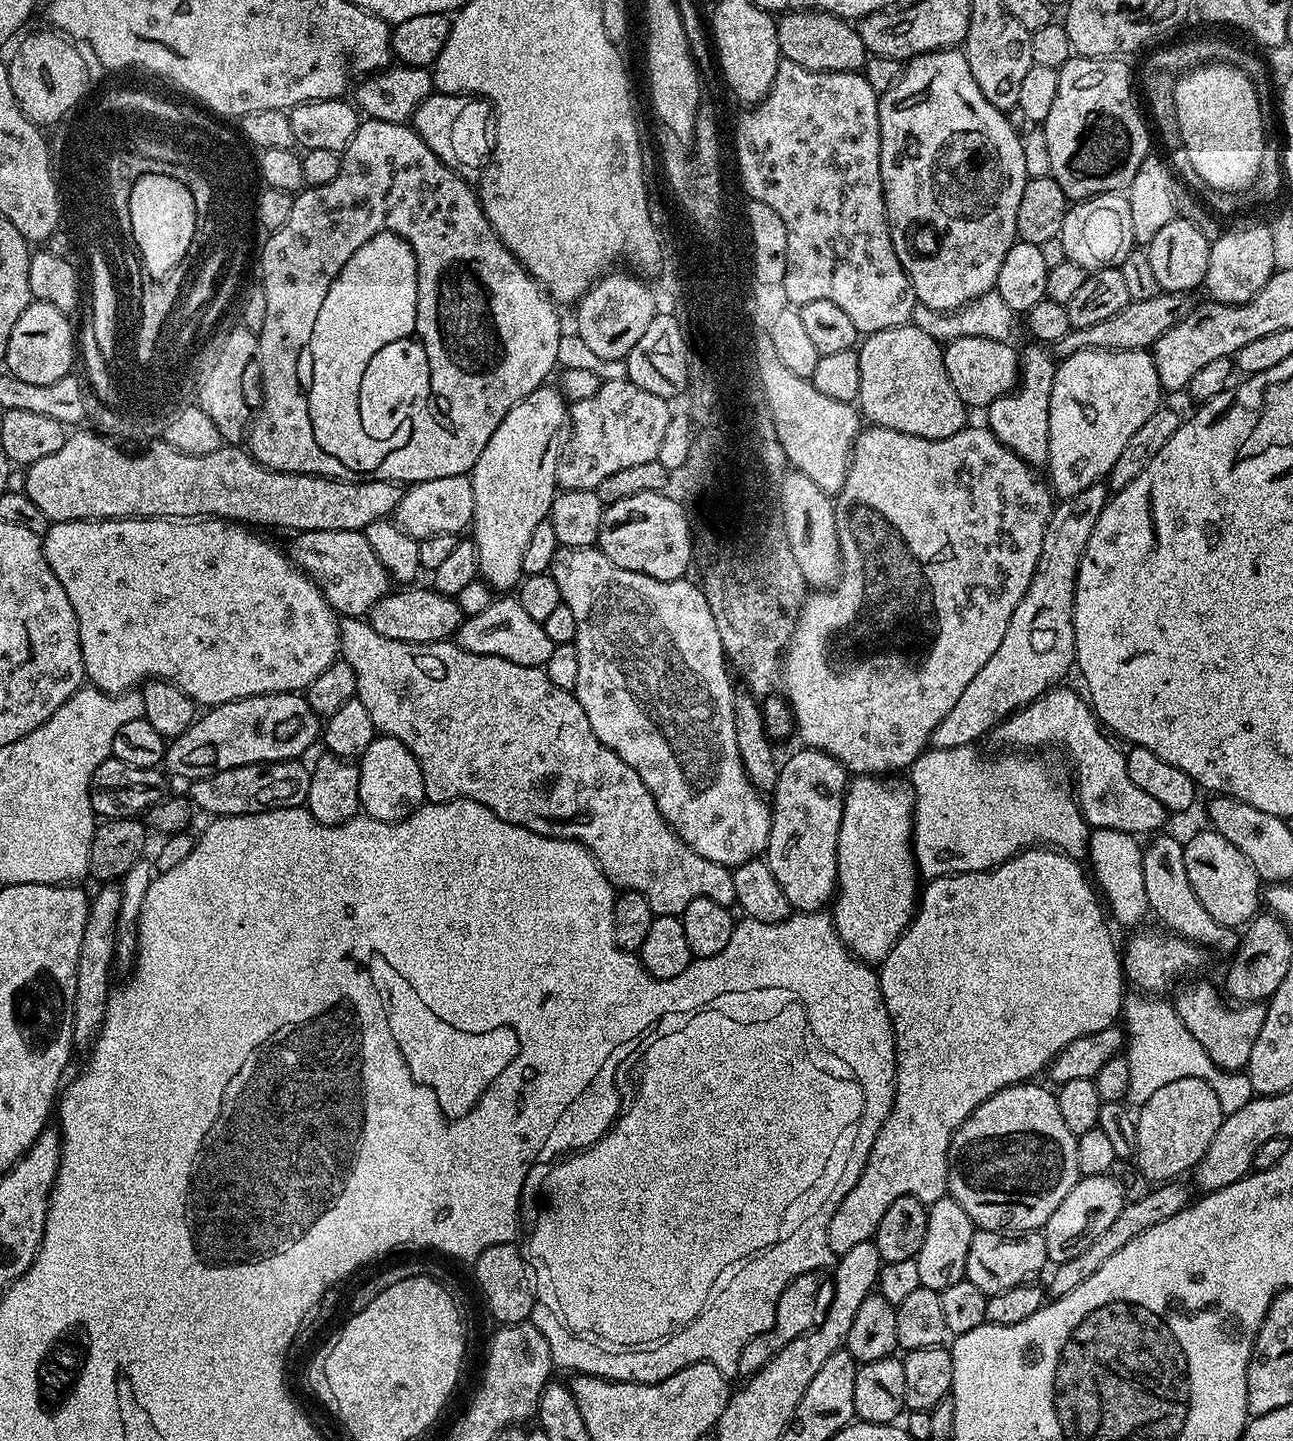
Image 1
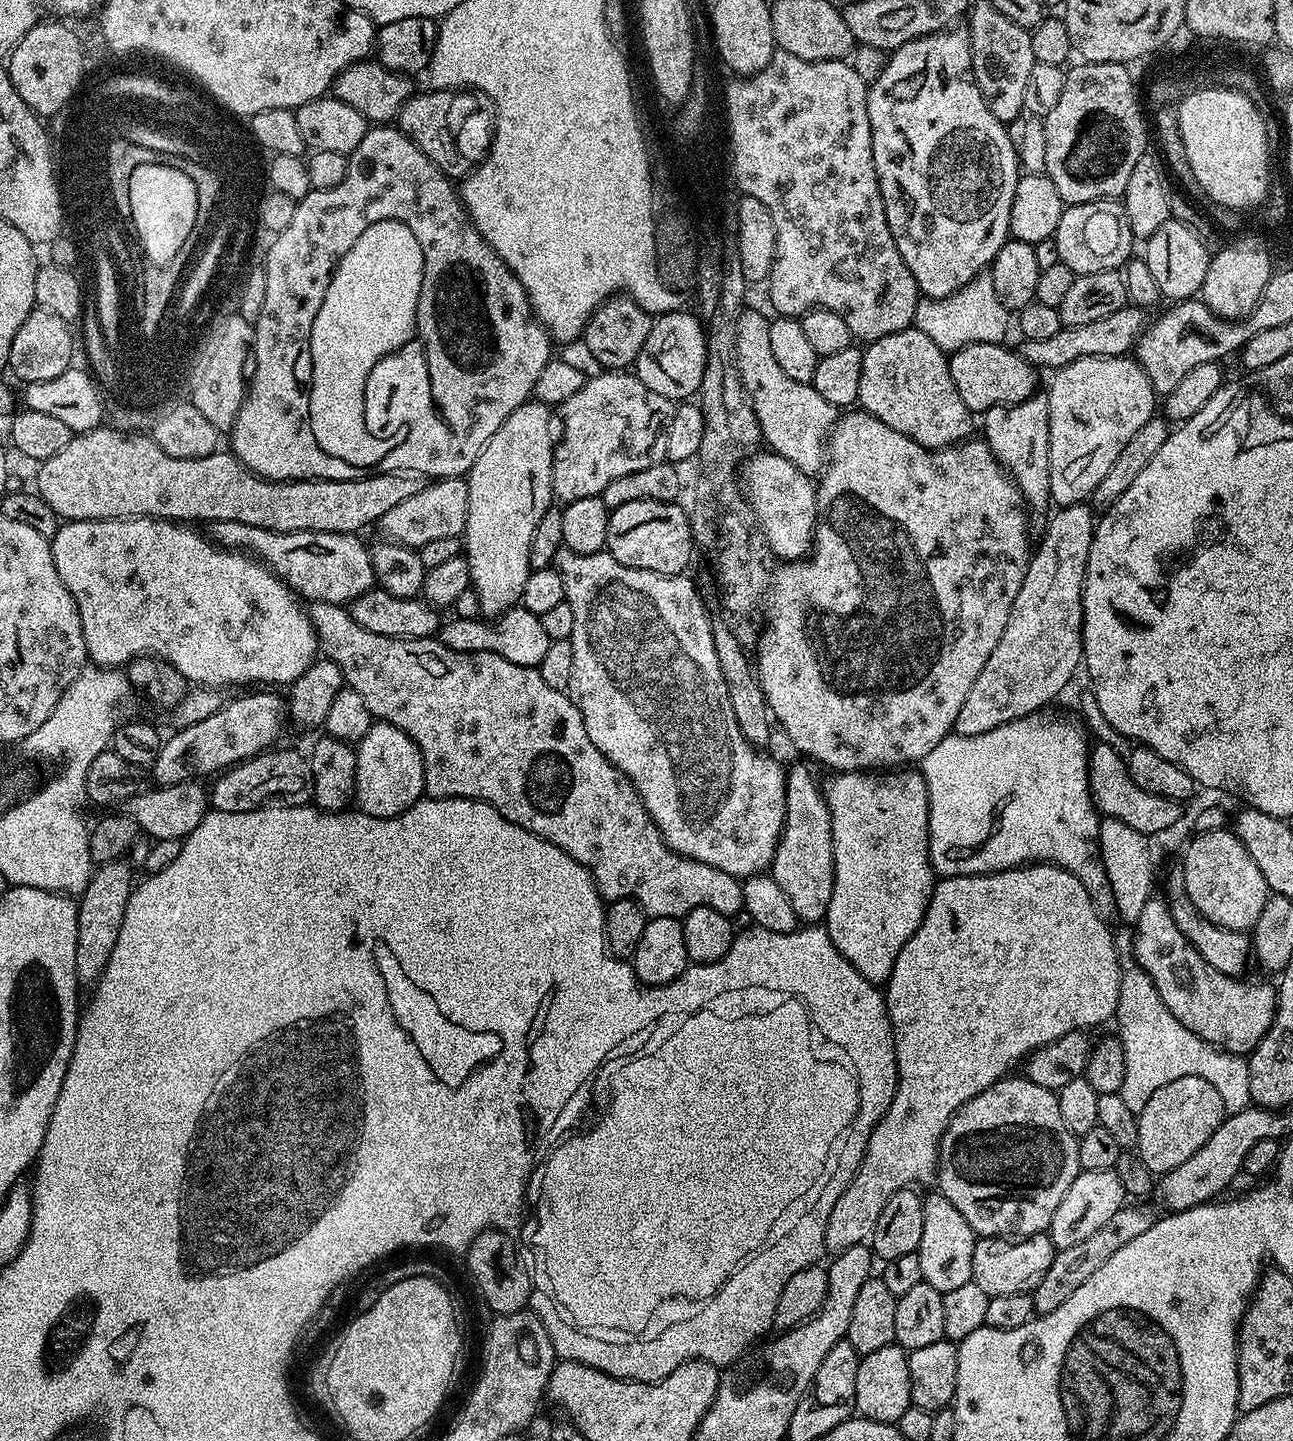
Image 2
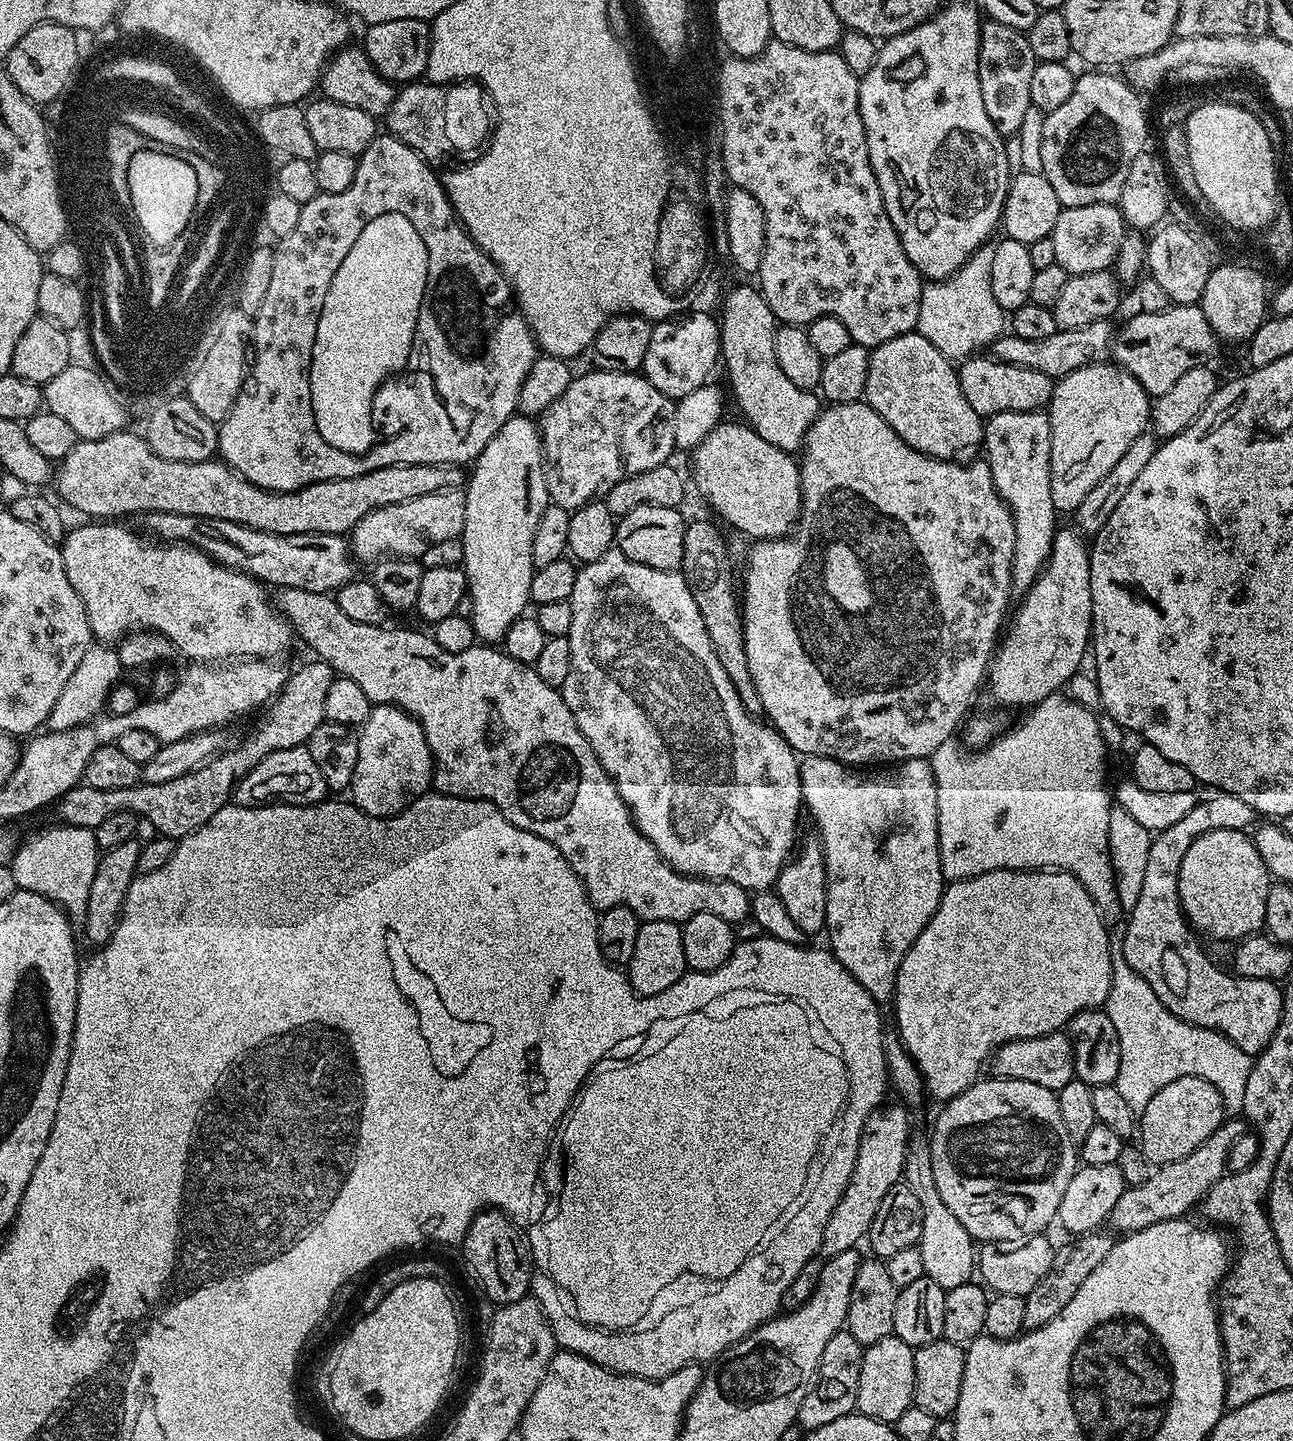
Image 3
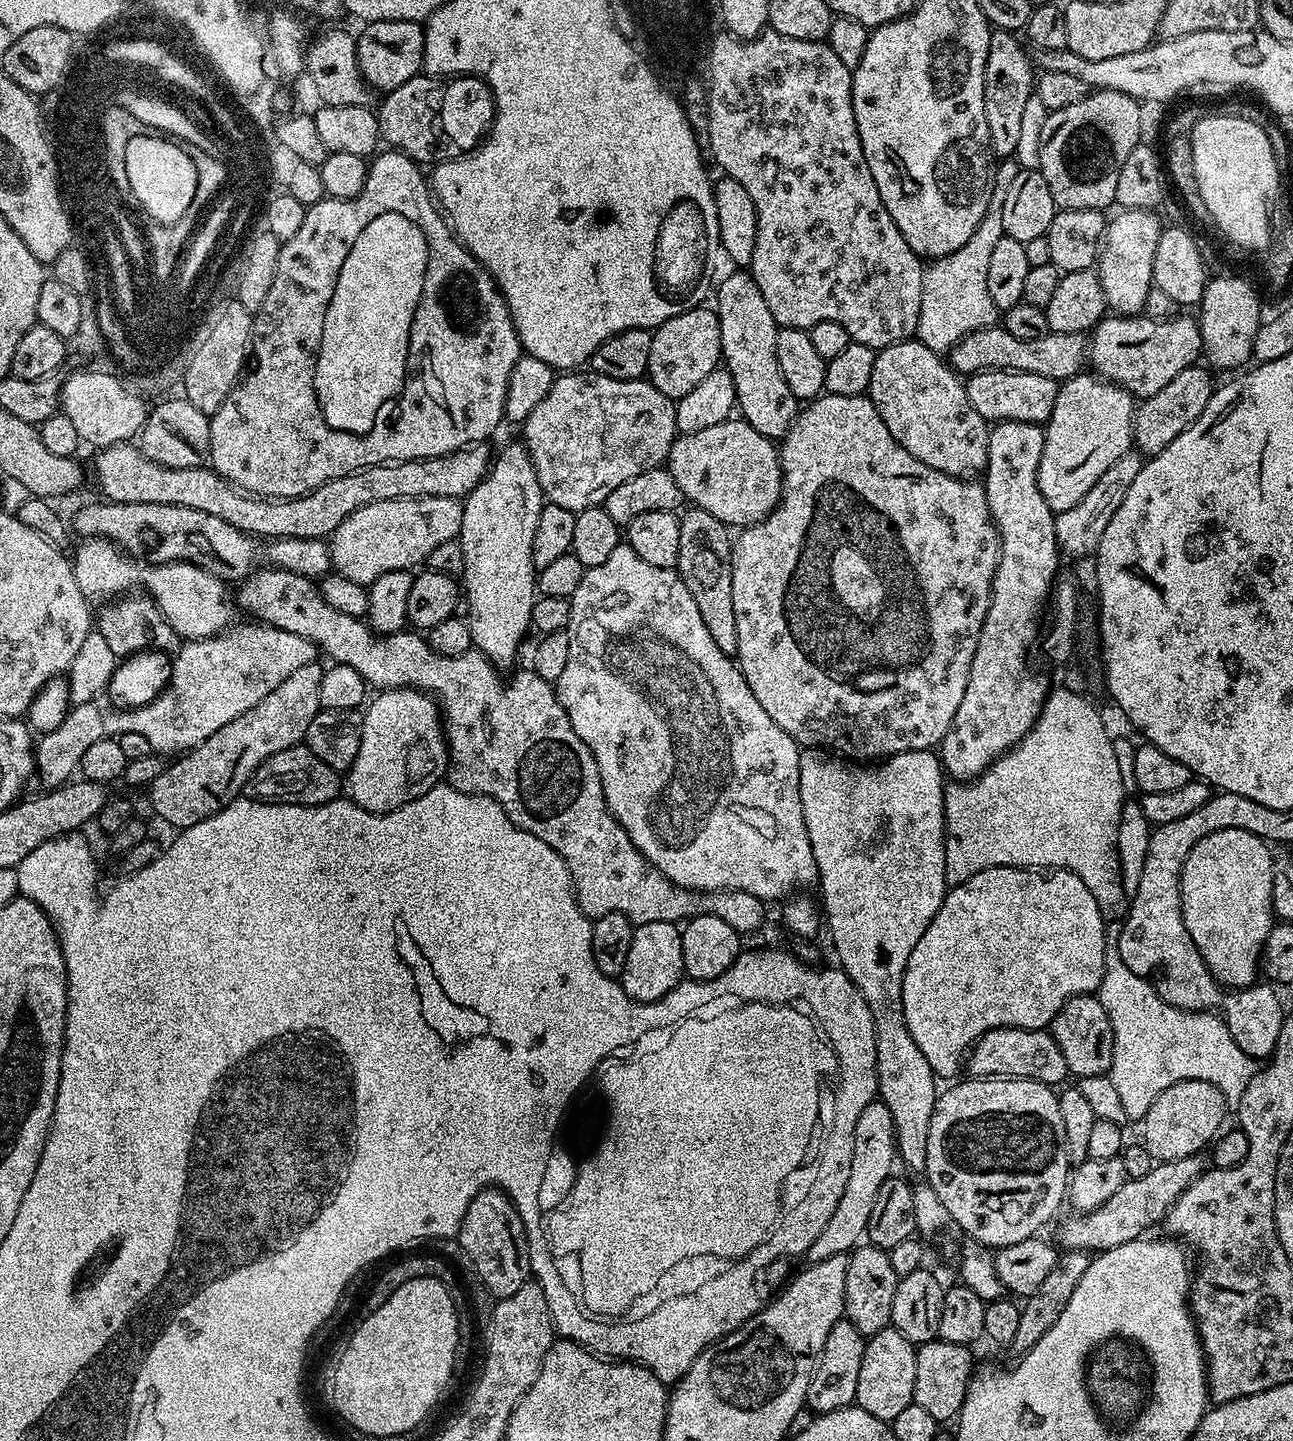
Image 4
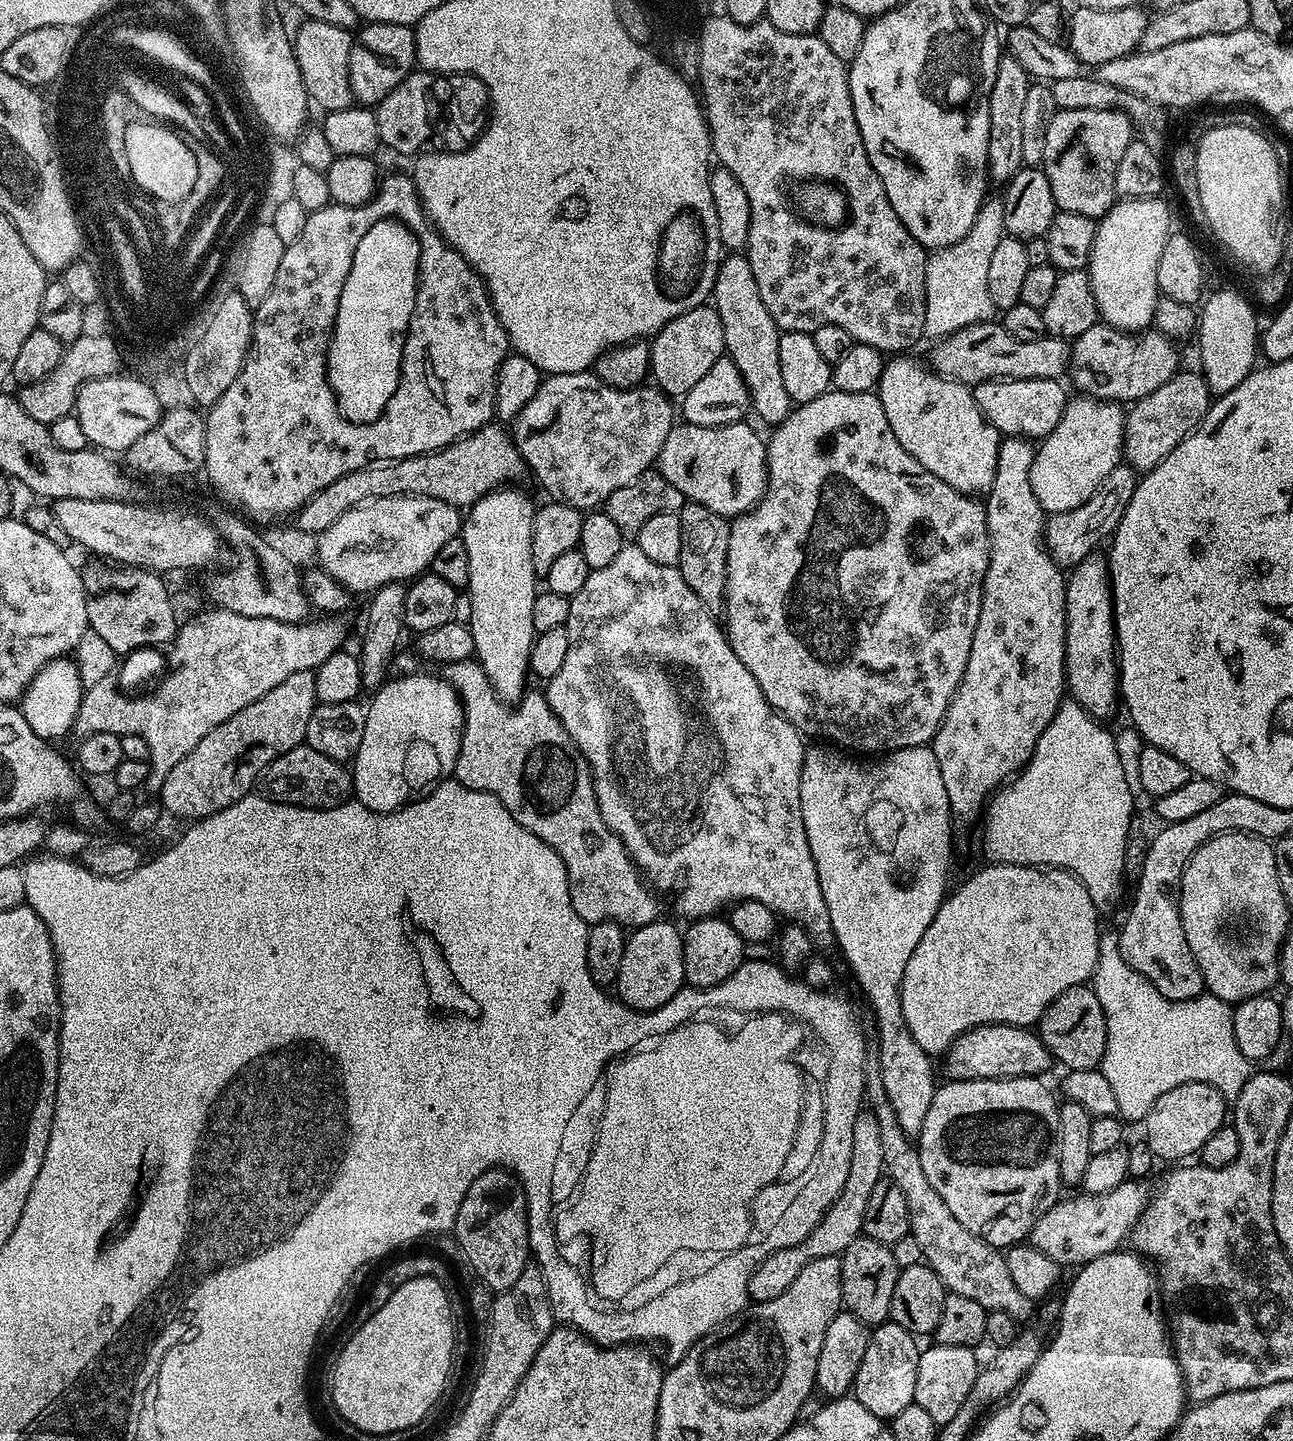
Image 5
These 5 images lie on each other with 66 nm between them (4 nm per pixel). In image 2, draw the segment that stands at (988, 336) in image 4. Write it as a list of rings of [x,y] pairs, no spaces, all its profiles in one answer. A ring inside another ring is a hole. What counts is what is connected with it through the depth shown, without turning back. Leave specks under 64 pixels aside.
[[[1126,306],[1122,310],[1114,310],[1114,314],[1106,314],[1106,318],[1086,322],[1086,326],[1063,327],[1058,334],[1042,338],[1038,342],[1024,340],[1022,346],[1019,345],[1018,351],[1040,370],[1065,368],[1070,366],[1070,362],[1078,362],[1078,358],[1087,356],[1126,356],[1140,341],[1140,335],[1146,327],[1144,316],[1145,309]]]

